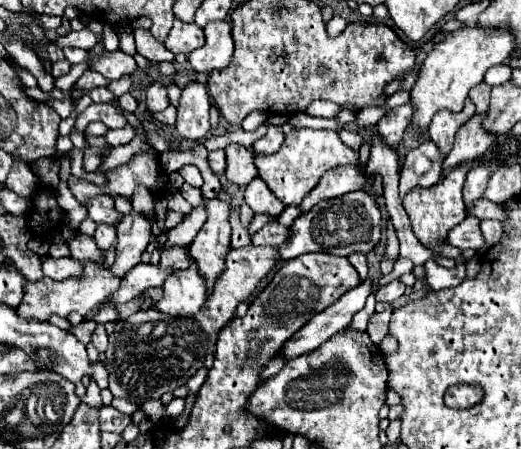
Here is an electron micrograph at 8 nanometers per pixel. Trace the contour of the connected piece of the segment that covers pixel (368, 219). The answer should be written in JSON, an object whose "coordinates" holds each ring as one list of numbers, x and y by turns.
{"coordinates":[[366,190,350,192,338,198,318,202,310,212,294,220,288,240,280,246,280,260,290,260,308,252,328,252,336,256,350,256,352,252,368,254,382,238,382,214,378,202]]}

